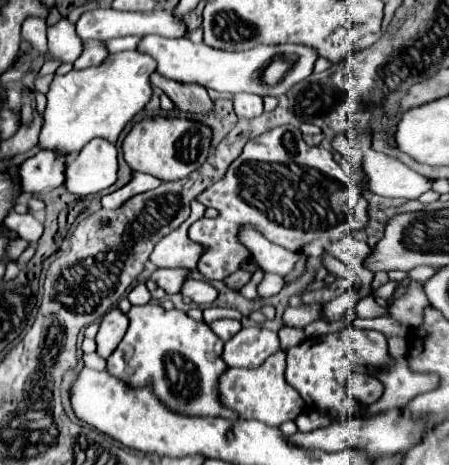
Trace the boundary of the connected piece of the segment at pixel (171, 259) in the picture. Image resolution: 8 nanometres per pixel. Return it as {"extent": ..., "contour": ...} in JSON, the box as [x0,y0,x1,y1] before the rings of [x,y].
{"extent":[150,201,204,269],"contour":[[[194,201],[194,213],[184,221],[180,227],[162,239],[162,245],[156,245],[150,253],[150,261],[156,267],[184,267],[184,269],[196,269],[198,257],[200,257],[200,245],[188,239],[188,229],[194,221],[198,221],[204,215],[204,205],[200,201]]]}

